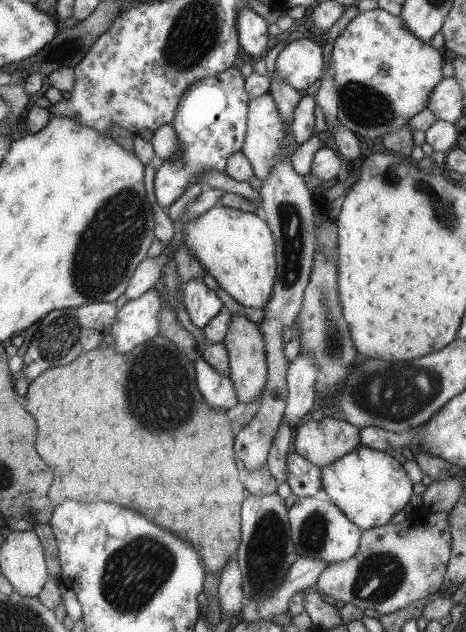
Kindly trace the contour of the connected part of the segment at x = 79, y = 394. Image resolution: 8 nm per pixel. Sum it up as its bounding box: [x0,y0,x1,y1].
[25,334,245,574]

